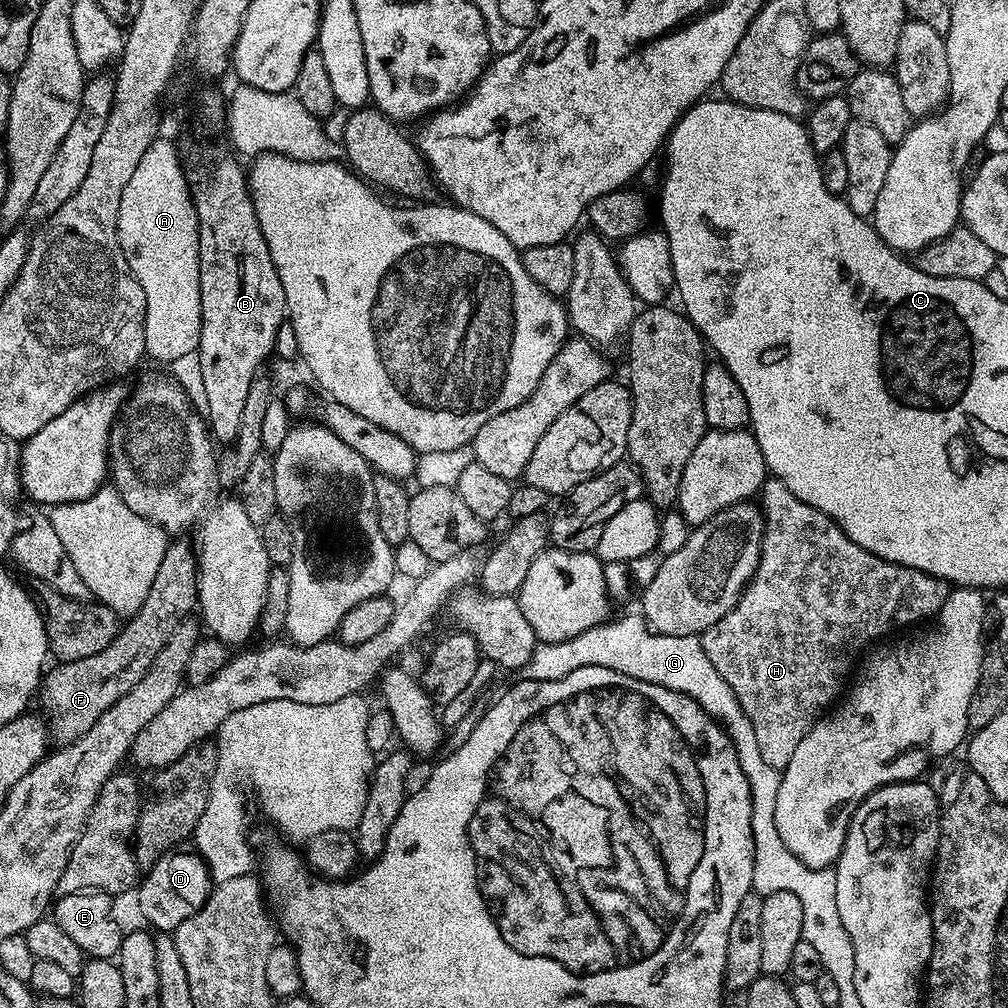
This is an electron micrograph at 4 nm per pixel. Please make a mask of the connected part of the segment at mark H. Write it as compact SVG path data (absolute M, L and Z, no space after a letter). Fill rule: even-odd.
M781 480L764 481L758 493L758 507L764 513L764 537L756 573L744 587L734 610L702 633L700 645L714 670L726 678L726 686L734 690L734 698L738 698L738 706L742 706L746 718L750 718L762 759L783 770L790 758L794 758L798 742L833 707L845 687L844 679L847 676L849 679L861 653L873 642L887 637L895 624L904 628L919 620L931 621L942 610L950 585L947 580L928 576L922 570L891 564L870 554L870 550L858 546L825 512L794 498Z

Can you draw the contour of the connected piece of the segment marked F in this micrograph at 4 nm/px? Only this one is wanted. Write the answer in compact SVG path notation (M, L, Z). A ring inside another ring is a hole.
M184 538L177 540L180 540L177 544L176 541L169 543L166 554L162 554L158 574L154 574L154 582L150 582L147 598L121 627L120 635L114 638L114 642L110 642L106 650L90 658L57 663L57 668L53 672L51 669L43 677L38 696L39 699L44 699L50 736L57 745L71 744L73 740L86 734L86 730L90 730L90 726L94 726L94 722L98 722L98 718L102 718L102 714L106 714L106 710L110 710L110 706L114 706L118 698L130 694L130 690L134 690L134 686L142 682L146 670L150 670L150 662L158 658L162 646L170 642L182 621L193 615L198 604L198 556L191 543L188 545Z

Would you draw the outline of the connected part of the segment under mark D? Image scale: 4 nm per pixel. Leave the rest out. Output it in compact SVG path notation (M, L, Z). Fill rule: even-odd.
M173 850L158 858L158 862L147 869L145 876L148 877L145 880L143 877L138 884L140 912L154 927L160 928L156 930L175 930L179 924L186 922L186 918L190 918L199 908L204 907L214 887L208 865L204 863L199 852L180 851Z

